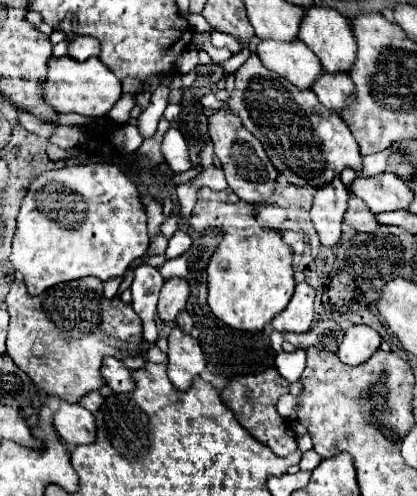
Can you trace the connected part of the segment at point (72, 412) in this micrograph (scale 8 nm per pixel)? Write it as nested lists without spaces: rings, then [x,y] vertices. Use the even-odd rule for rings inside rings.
[[[62,399],[60,409],[54,413],[54,427],[70,445],[88,445],[96,439],[94,415],[78,403],[68,403]]]

